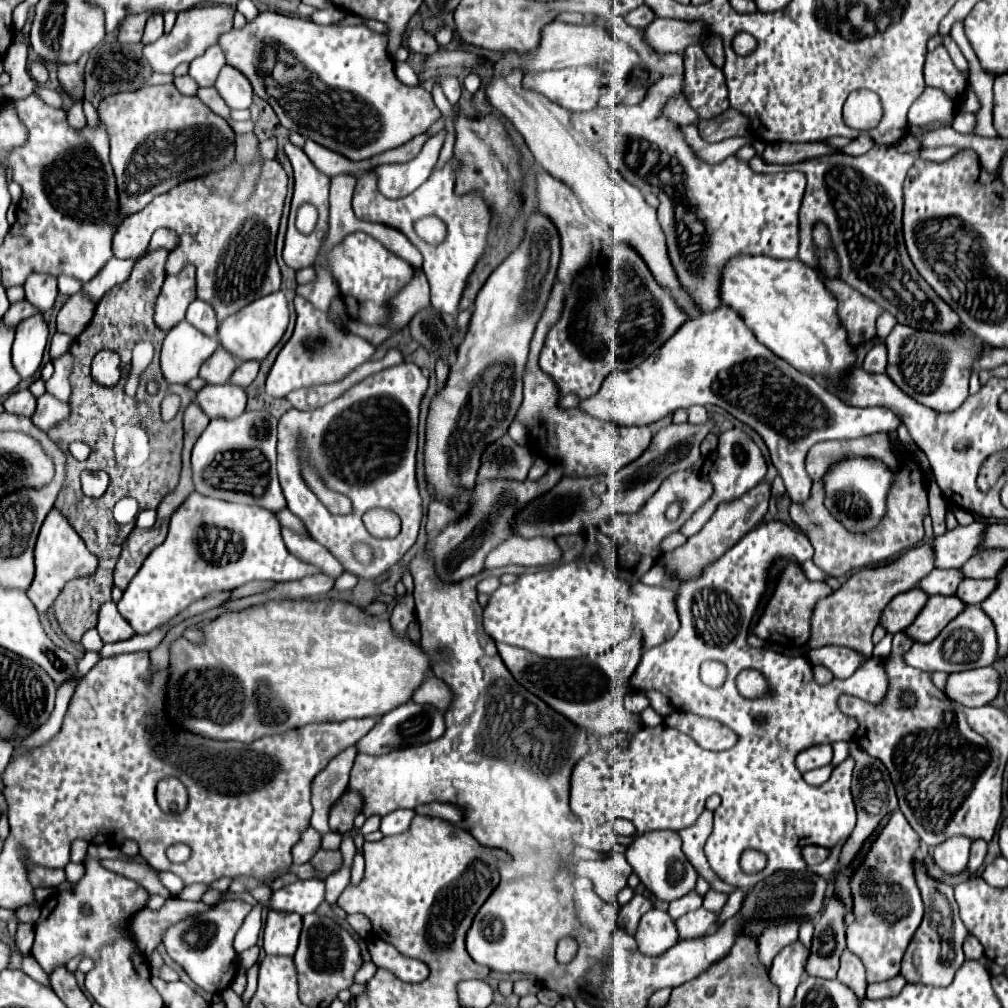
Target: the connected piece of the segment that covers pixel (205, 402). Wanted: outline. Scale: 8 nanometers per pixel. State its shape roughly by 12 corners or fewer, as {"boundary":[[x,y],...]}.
{"boundary":[[234,383],[206,385],[196,397],[214,419],[234,419],[246,407],[246,391]]}

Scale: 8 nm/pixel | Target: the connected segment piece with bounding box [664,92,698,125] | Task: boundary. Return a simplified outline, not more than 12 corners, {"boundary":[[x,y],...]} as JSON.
{"boundary":[[683,92],[666,105],[668,119],[680,125],[698,121]]}

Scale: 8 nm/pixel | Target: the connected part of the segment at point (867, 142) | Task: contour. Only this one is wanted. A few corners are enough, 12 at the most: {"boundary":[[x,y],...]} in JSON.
{"boundary":[[860,135],[850,145],[840,149],[848,155],[864,155],[874,141]]}

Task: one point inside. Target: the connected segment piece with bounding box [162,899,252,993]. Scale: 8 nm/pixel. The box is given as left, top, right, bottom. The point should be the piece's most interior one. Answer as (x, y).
(203, 946)

